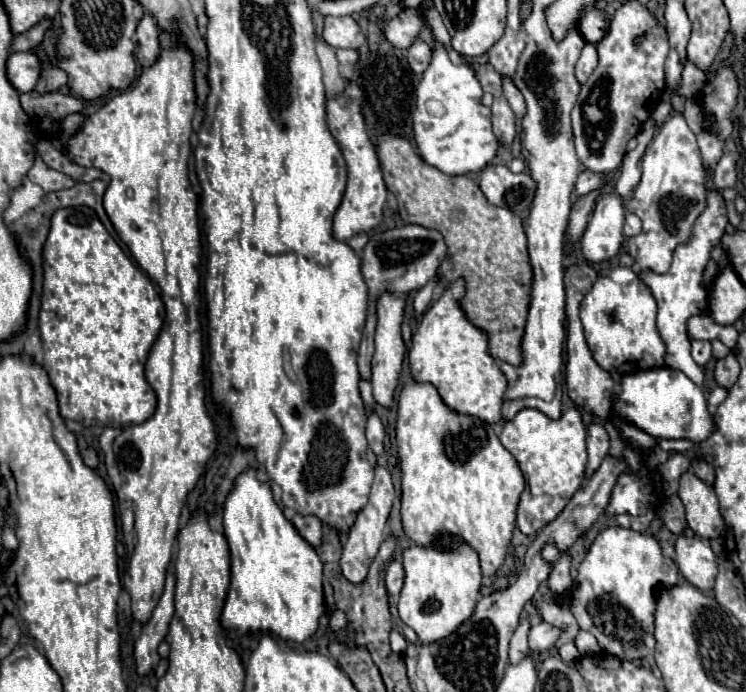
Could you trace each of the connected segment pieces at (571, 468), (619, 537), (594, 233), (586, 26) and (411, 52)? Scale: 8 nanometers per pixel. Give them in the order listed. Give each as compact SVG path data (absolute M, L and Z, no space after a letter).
M576 407L562 413L560 419L548 419L538 409L522 409L512 421L504 423L502 445L516 457L524 479L526 491L518 503L516 527L524 535L534 535L538 529L554 521L566 507L574 491L584 481L584 469L588 463L586 455L586 427Z
M606 527L590 551L586 553L582 565L576 575L576 589L572 589L572 615L576 617L580 629L590 631L600 647L620 659L638 661L654 651L654 591L662 585L678 583L680 575L670 559L662 555L660 543L644 533L622 529L622 527Z
M604 193L596 201L592 219L582 235L582 251L590 263L612 259L622 245L624 227L624 205L620 195Z
M588 7L586 15L578 23L578 29L588 43L596 45L606 33L606 13L596 7Z
M416 39L416 41L412 43L412 47L408 49L408 63L410 63L412 71L414 71L416 75L422 75L422 73L428 69L430 61L432 61L432 49L430 49L424 41Z

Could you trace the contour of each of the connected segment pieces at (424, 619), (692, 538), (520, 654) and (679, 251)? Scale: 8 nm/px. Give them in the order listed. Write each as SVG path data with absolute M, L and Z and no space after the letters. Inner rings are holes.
M442 535L432 545L412 545L402 553L404 587L398 601L400 619L412 627L422 643L454 633L472 613L482 585L478 553L456 535Z
M680 535L674 547L682 577L700 591L710 591L718 575L716 555L710 545L696 535Z
M522 619L516 627L512 641L510 641L510 663L520 663L528 653L528 631L530 631L530 619Z
M718 189L706 191L706 209L698 215L698 219L694 223L694 229L692 229L690 241L676 247L674 261L672 261L670 269L666 273L654 273L650 269L638 273L638 277L650 287L652 297L658 303L656 327L658 327L658 333L660 333L662 341L666 343L666 365L686 373L698 385L704 383L704 373L694 363L694 359L690 355L690 339L688 339L686 323L688 323L688 319L692 315L708 313L710 291L704 287L702 277L704 277L706 263L710 261L710 251L716 245L720 245L720 239L726 233L726 225L728 225L728 217L726 217L726 205L724 205L722 193Z

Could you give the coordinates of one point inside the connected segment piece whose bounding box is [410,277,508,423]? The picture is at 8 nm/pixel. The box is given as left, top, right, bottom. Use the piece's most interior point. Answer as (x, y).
(448, 351)

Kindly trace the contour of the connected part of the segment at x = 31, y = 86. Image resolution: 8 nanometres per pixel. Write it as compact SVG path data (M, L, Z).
M32 51L12 53L6 61L6 77L18 93L30 93L36 89L40 69L42 69L42 61Z

